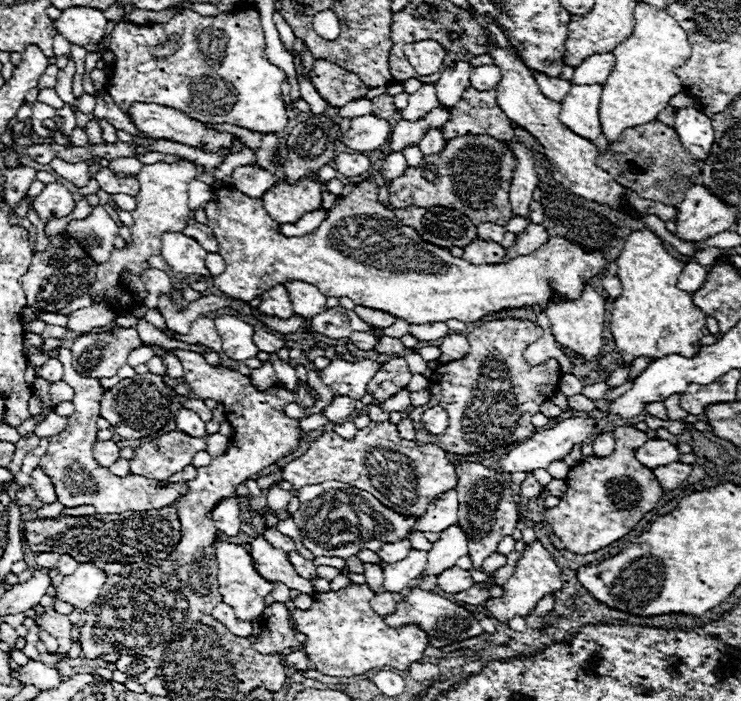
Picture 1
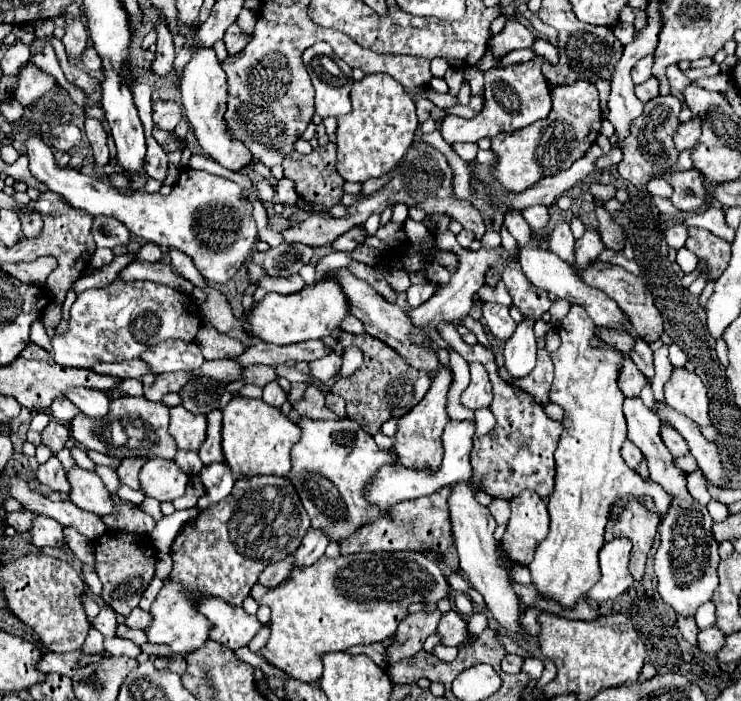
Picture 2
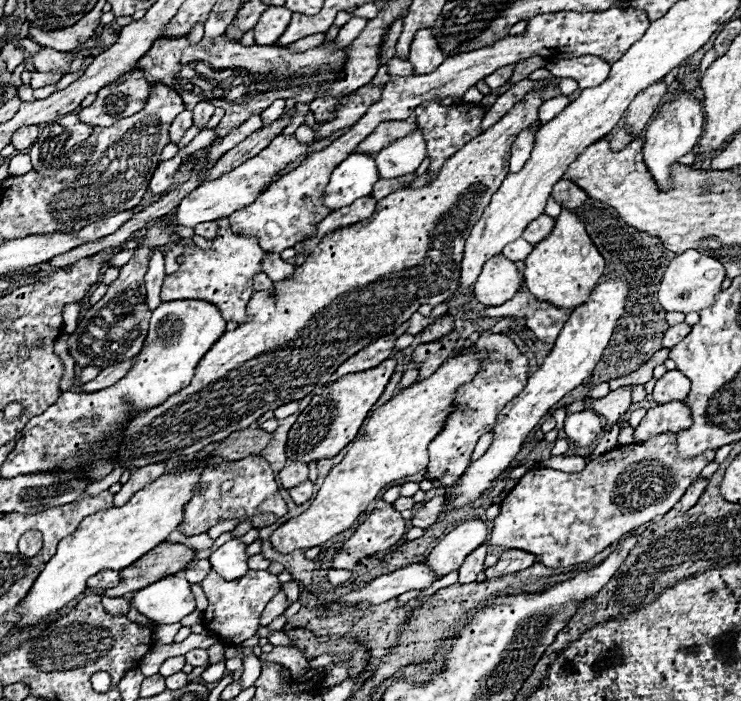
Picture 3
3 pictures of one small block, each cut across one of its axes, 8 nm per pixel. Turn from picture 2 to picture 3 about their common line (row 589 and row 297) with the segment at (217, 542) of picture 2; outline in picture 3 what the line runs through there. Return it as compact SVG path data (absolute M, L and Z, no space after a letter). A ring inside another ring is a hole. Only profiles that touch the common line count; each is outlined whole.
M220 218L220 232L218 238L212 240L212 246L208 250L198 248L196 244L186 244L182 262L178 264L178 272L164 278L162 284L162 302L172 300L206 300L220 308L222 318L226 322L246 322L250 316L246 314L246 304L254 294L252 278L262 272L262 260L266 256L266 250L258 246L258 240L254 236L236 236L228 228L228 220Z

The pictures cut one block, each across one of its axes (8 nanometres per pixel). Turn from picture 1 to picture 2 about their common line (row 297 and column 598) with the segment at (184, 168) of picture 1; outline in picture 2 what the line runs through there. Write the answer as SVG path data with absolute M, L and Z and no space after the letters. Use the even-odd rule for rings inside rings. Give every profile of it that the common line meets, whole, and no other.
M576 82L570 86L556 86L552 90L552 112L548 118L538 120L514 134L498 134L496 138L492 138L492 150L500 156L500 162L496 166L496 180L500 184L504 184L508 190L512 192L522 192L528 190L530 186L534 186L534 182L540 182L546 176L554 176L566 168L570 168L570 164L574 160L578 160L580 156L584 156L584 152L596 142L598 134L600 134L600 122L602 122L602 110L598 104L598 90L594 84L590 82Z

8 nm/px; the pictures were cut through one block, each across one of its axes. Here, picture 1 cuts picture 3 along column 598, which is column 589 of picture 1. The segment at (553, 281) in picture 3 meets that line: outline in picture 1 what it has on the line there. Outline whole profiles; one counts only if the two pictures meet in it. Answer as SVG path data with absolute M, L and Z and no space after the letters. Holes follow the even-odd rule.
M362 180L360 186L350 196L336 196L334 206L326 212L326 220L316 230L304 236L280 234L280 224L268 216L268 212L262 206L262 200L248 198L230 186L214 188L214 194L204 204L204 210L208 216L206 226L212 228L214 238L218 242L218 252L226 262L226 270L220 276L214 276L212 284L222 294L234 296L242 302L252 302L252 298L274 288L274 284L302 280L314 284L326 298L346 296L354 300L356 306L392 312L392 316L406 320L408 324L446 322L452 318L470 324L502 308L518 308L518 306L534 306L534 304L546 308L548 300L552 298L548 280L554 282L554 290L560 296L578 298L584 280L596 276L606 264L602 252L584 252L578 244L572 244L570 240L558 236L548 240L536 252L528 256L518 256L506 264L474 266L464 258L452 256L450 248L430 244L422 240L422 236L418 236L414 228L400 224L394 212L384 208L378 202L378 188L368 180Z

